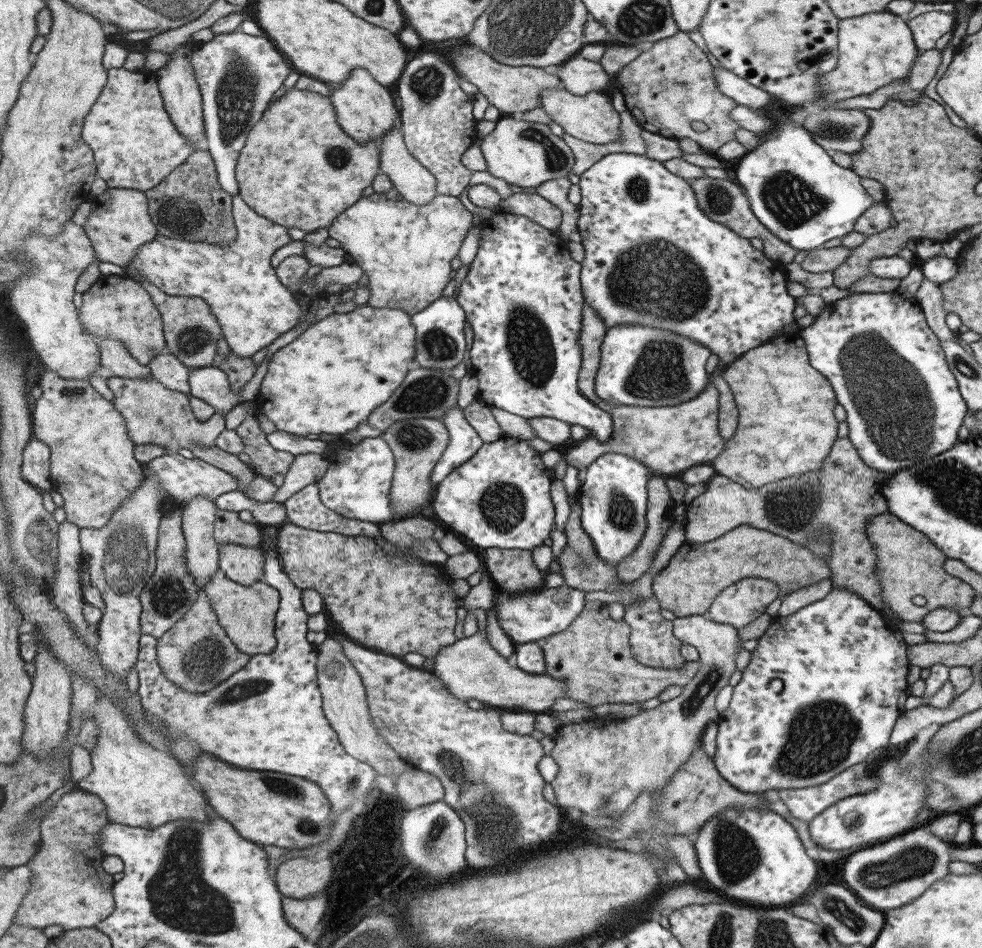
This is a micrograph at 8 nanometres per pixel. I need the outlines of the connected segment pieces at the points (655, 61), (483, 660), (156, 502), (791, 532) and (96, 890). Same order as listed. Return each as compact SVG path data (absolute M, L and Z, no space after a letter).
M677 31L673 36L657 40L647 51L641 52L629 65L614 77L617 90L623 95L624 105L641 129L670 139L688 138L703 150L715 152L725 141L735 139L733 132L740 126L729 117L728 112L736 102L718 90L715 83L715 70L705 53L687 37L687 33Z
M485 629L477 630L468 637L454 641L445 648L440 648L427 665L429 672L445 685L445 692L462 700L478 700L484 706L497 710L515 708L532 713L550 712L551 704L557 698L565 697L565 681L560 681L546 673L536 675L511 667L507 659L499 655L487 641Z
M177 453L159 456L143 465L149 476L144 476L141 486L122 500L105 526L78 529L80 551L89 558L86 569L90 584L100 592L105 607L96 627L96 653L102 667L122 681L125 681L126 673L136 661L138 638L142 634L138 593L156 567L154 553L158 522L165 511L178 506L182 508L196 496L214 501L217 496L237 488L237 481L229 472L197 458L187 460Z
M845 437L833 442L828 456L816 471L797 478L785 478L758 488L742 488L741 484L733 483L725 476L714 475L705 484L705 492L686 505L685 542L703 544L736 526L749 525L805 547L811 536L826 528L831 543L826 564L832 572L829 578L832 586L854 592L874 609L881 609L895 618L894 612L882 601L874 571L875 549L864 531L868 516L887 513L885 499L873 474L879 474L879 471L869 468Z
M73 788L65 793L51 810L44 814L39 824L40 840L34 855L26 862L34 874L30 889L25 893L21 905L15 911L11 924L27 926L27 928L43 929L47 926L57 926L62 931L79 928L90 928L101 923L113 912L113 897L111 896L111 875L102 869L102 858L105 856L98 847L98 832L107 823L105 805L98 796L79 788Z

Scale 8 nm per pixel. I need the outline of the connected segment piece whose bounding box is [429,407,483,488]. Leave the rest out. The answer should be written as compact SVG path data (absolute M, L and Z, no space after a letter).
M459 407L450 408L442 418L448 434L448 444L441 457L434 464L431 471L431 487L435 488L443 478L449 475L454 468L469 460L473 454L482 446L482 441L467 424L463 417L462 409Z

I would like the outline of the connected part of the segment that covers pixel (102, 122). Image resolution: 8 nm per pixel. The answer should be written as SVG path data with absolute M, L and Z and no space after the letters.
M123 67L106 69L106 82L95 99L95 102L90 106L89 112L84 116L82 120L82 127L80 130L81 138L83 142L87 144L89 150L92 152L94 163L96 164L96 176L99 176L101 180L106 182L106 186L109 188L117 189L135 189L141 192L149 190L154 186L157 186L175 167L184 163L184 160L192 153L192 146L190 142L181 136L181 133L173 126L170 121L169 115L165 112L162 105L162 98L156 84L156 78L154 74L149 71L129 72L124 70Z

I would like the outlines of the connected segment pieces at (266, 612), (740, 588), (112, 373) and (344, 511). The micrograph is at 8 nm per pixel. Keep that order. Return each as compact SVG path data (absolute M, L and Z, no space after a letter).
M218 569L202 588L208 598L218 623L229 640L249 656L269 654L276 645L274 637L274 616L278 609L278 592L261 580L243 586L233 582Z
M743 578L721 590L705 616L740 629L757 617L765 616L765 607L779 595L775 582L763 578Z
M99 338L99 360L105 377L147 378L148 365L139 364L119 339Z
M363 438L361 442L355 445L350 445L343 441L341 448L333 454L327 456L329 460L325 474L314 485L316 490L316 499L323 503L323 506L340 516L345 518L353 518L355 520L378 523L387 522L389 520L399 519L395 518L394 510L392 509L392 502L389 498L389 486L391 485L391 476L394 471L394 460L389 446L385 444L383 438Z

